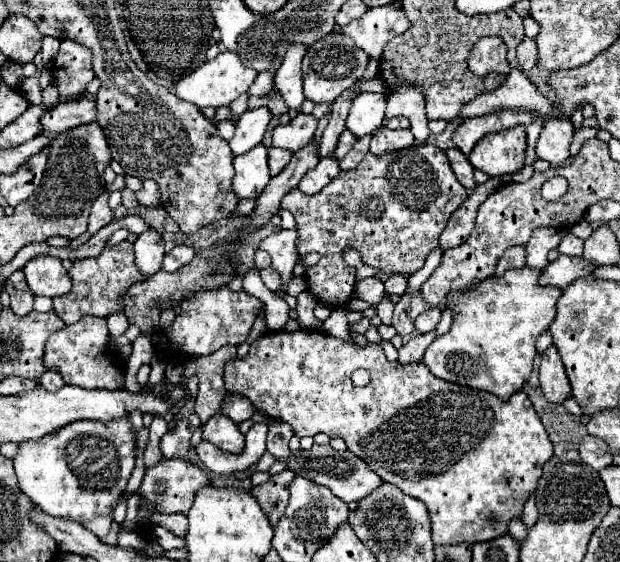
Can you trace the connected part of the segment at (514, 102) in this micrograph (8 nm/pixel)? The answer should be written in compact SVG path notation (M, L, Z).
M511 69L509 77L505 79L505 83L491 91L491 93L483 93L477 99L473 99L471 103L467 103L461 113L459 119L471 119L477 115L485 115L485 113L493 113L493 111L501 111L501 109L529 109L529 111L537 111L537 113L551 113L553 103L543 97L523 75L523 71L519 69Z

